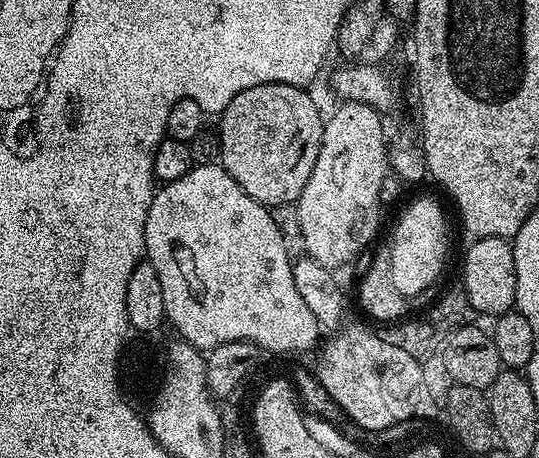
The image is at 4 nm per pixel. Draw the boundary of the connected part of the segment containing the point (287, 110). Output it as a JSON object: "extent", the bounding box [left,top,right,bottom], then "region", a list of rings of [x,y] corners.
{"extent":[218,84,325,206],"region":[[[258,84],[249,86],[249,90],[241,90],[233,102],[218,117],[219,159],[218,163],[257,202],[268,206],[275,204],[294,205],[299,199],[301,190],[305,190],[305,182],[309,182],[309,174],[313,174],[313,166],[317,162],[317,154],[323,137],[325,123],[324,113],[319,113],[313,97],[307,93],[306,87],[297,84]]]}

